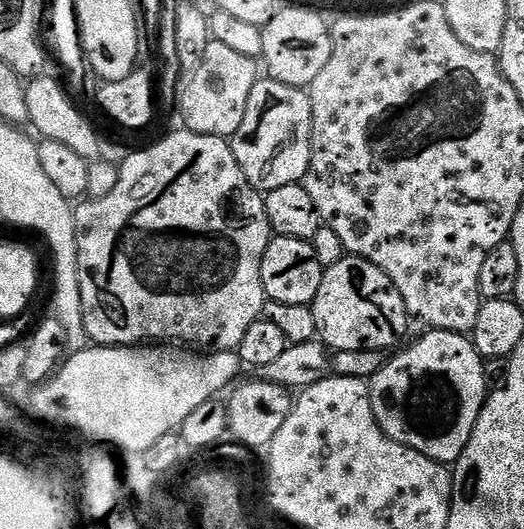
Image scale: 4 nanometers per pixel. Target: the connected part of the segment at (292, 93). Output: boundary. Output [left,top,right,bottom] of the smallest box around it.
[231,77,313,193]

